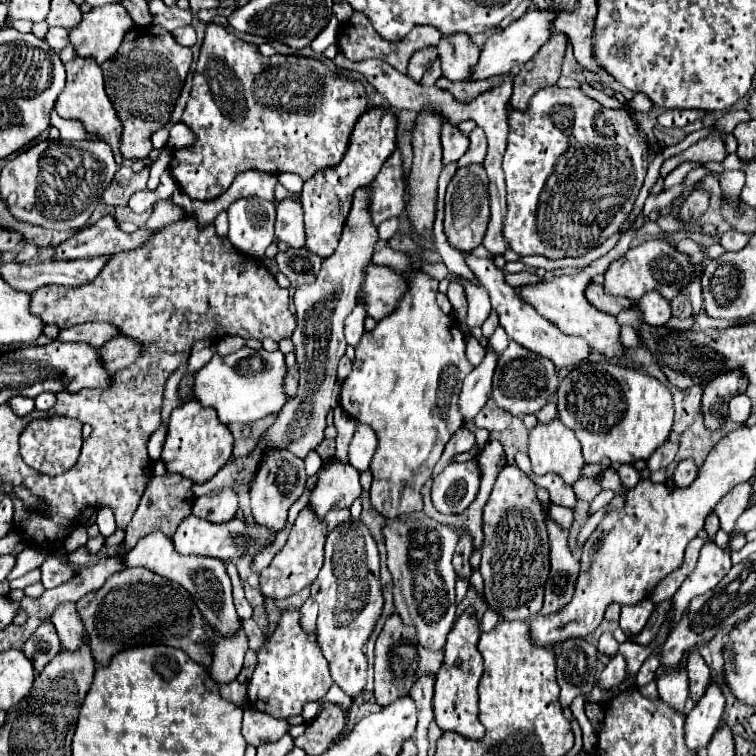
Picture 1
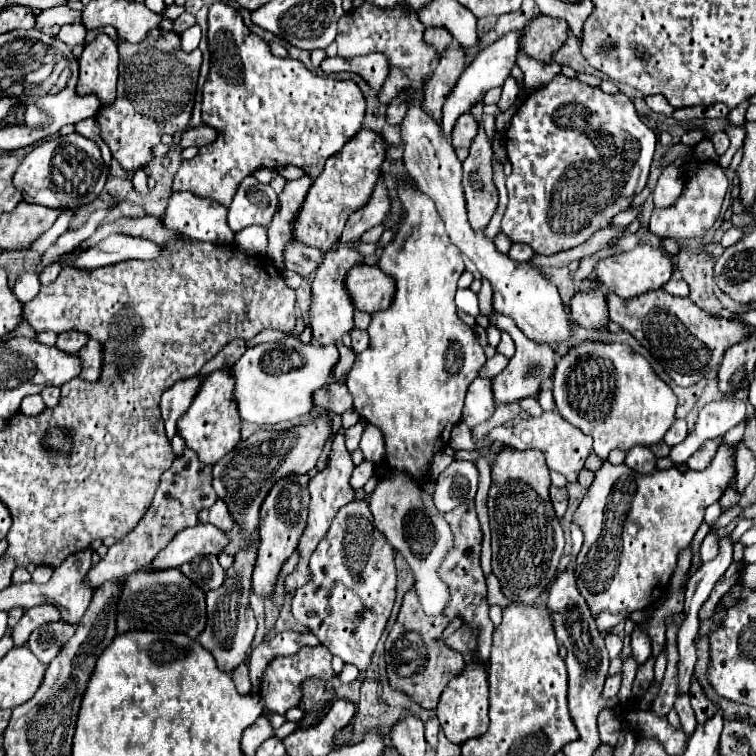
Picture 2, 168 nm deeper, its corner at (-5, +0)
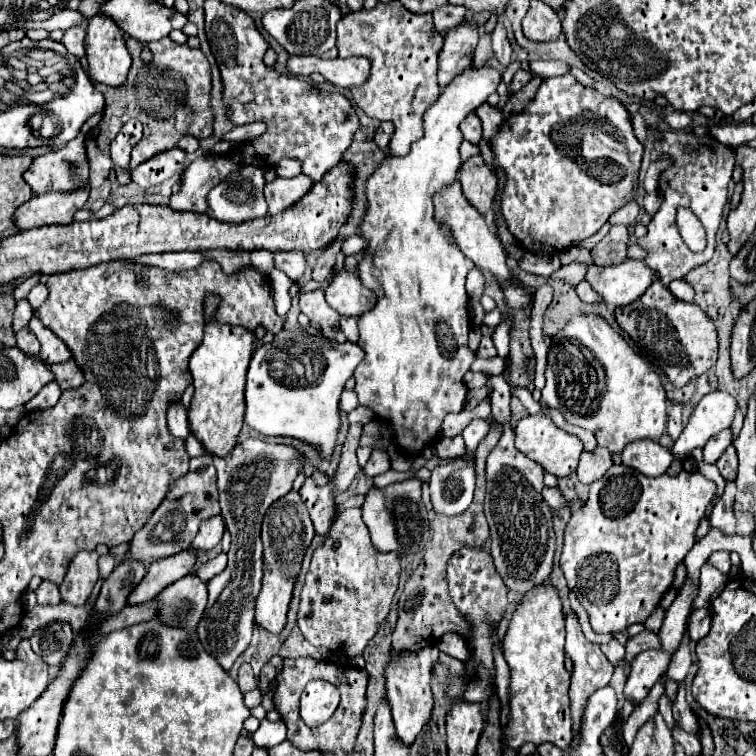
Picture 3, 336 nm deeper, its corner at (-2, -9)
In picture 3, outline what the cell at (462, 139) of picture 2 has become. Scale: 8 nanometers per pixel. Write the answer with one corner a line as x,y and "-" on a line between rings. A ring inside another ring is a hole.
471,112
463,122
461,122
461,132
463,132
463,138
473,142
473,144
479,144
481,140
481,120
475,112

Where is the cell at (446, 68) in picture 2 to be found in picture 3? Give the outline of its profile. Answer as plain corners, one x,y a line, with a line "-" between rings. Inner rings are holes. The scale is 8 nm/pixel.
463,22
447,32
443,50
439,54
441,88
445,88
457,74
471,68
477,40
479,40
479,28
477,24
471,24
471,22

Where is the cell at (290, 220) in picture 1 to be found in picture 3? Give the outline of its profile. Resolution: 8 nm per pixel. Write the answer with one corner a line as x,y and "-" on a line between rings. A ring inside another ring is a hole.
299,174
295,178
275,178
265,184
265,200
269,204
269,214
279,214
293,206
301,196
307,194
307,190
313,186
311,178
305,174

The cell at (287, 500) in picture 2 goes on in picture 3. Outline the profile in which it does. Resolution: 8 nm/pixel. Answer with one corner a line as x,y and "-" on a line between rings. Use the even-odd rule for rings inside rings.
289,492
283,496
283,500
277,500
263,520
263,546
265,546
265,576
263,576
263,590
257,596
257,610
255,610
255,622
257,626
265,628
271,634
279,634
287,624
287,612
293,598
293,588
297,582
297,574
301,570
303,556
315,536
313,522
309,518
309,512
297,492

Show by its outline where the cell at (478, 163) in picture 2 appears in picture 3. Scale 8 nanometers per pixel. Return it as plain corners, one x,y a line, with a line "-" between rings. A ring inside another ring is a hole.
473,156
461,164
459,170
461,186
471,204
479,208
479,212
487,214
491,210
495,192
497,192
497,176
487,168
481,156

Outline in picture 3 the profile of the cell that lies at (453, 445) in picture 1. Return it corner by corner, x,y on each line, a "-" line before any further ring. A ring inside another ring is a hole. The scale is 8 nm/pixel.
529,414
521,418
515,426
515,434
517,434
517,440
515,440
517,450
523,452
529,460
537,462
545,472
551,472
555,476
571,476
575,472
579,464
579,454
583,450
583,442
577,436
557,428
549,416

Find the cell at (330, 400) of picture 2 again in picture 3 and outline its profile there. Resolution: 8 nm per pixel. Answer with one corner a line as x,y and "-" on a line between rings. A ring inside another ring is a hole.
345,390
343,396
341,396
341,410
343,410
343,412
351,412
357,404
359,404
357,394
355,394
353,390

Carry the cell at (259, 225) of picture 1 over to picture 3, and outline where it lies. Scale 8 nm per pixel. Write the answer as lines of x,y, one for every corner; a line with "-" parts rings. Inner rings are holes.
243,166
231,172
223,182
211,188
207,204
211,214
223,222
243,222
267,216
267,202
263,198
263,170
259,166

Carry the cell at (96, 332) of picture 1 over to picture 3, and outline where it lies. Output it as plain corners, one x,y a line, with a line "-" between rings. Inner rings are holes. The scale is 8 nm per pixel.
33,314
31,322
29,322
29,328
41,342
39,358
43,358
45,364
57,364
57,362
65,362
65,360
71,358
71,352
67,352
63,340
59,340
49,328
43,326
41,320
37,318
37,314

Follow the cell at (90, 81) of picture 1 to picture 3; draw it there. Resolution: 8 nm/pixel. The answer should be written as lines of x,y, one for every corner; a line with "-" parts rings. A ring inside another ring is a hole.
95,14
89,18
85,50
89,58
89,76
107,86
121,86
131,66
131,54
125,46
123,30
111,16

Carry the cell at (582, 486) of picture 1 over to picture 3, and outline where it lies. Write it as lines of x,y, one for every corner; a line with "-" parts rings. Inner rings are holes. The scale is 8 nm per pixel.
595,448
595,452
581,452
581,460
577,466
577,478
583,484
591,484
597,478
601,478
609,468
613,466
613,458
611,452
607,448

